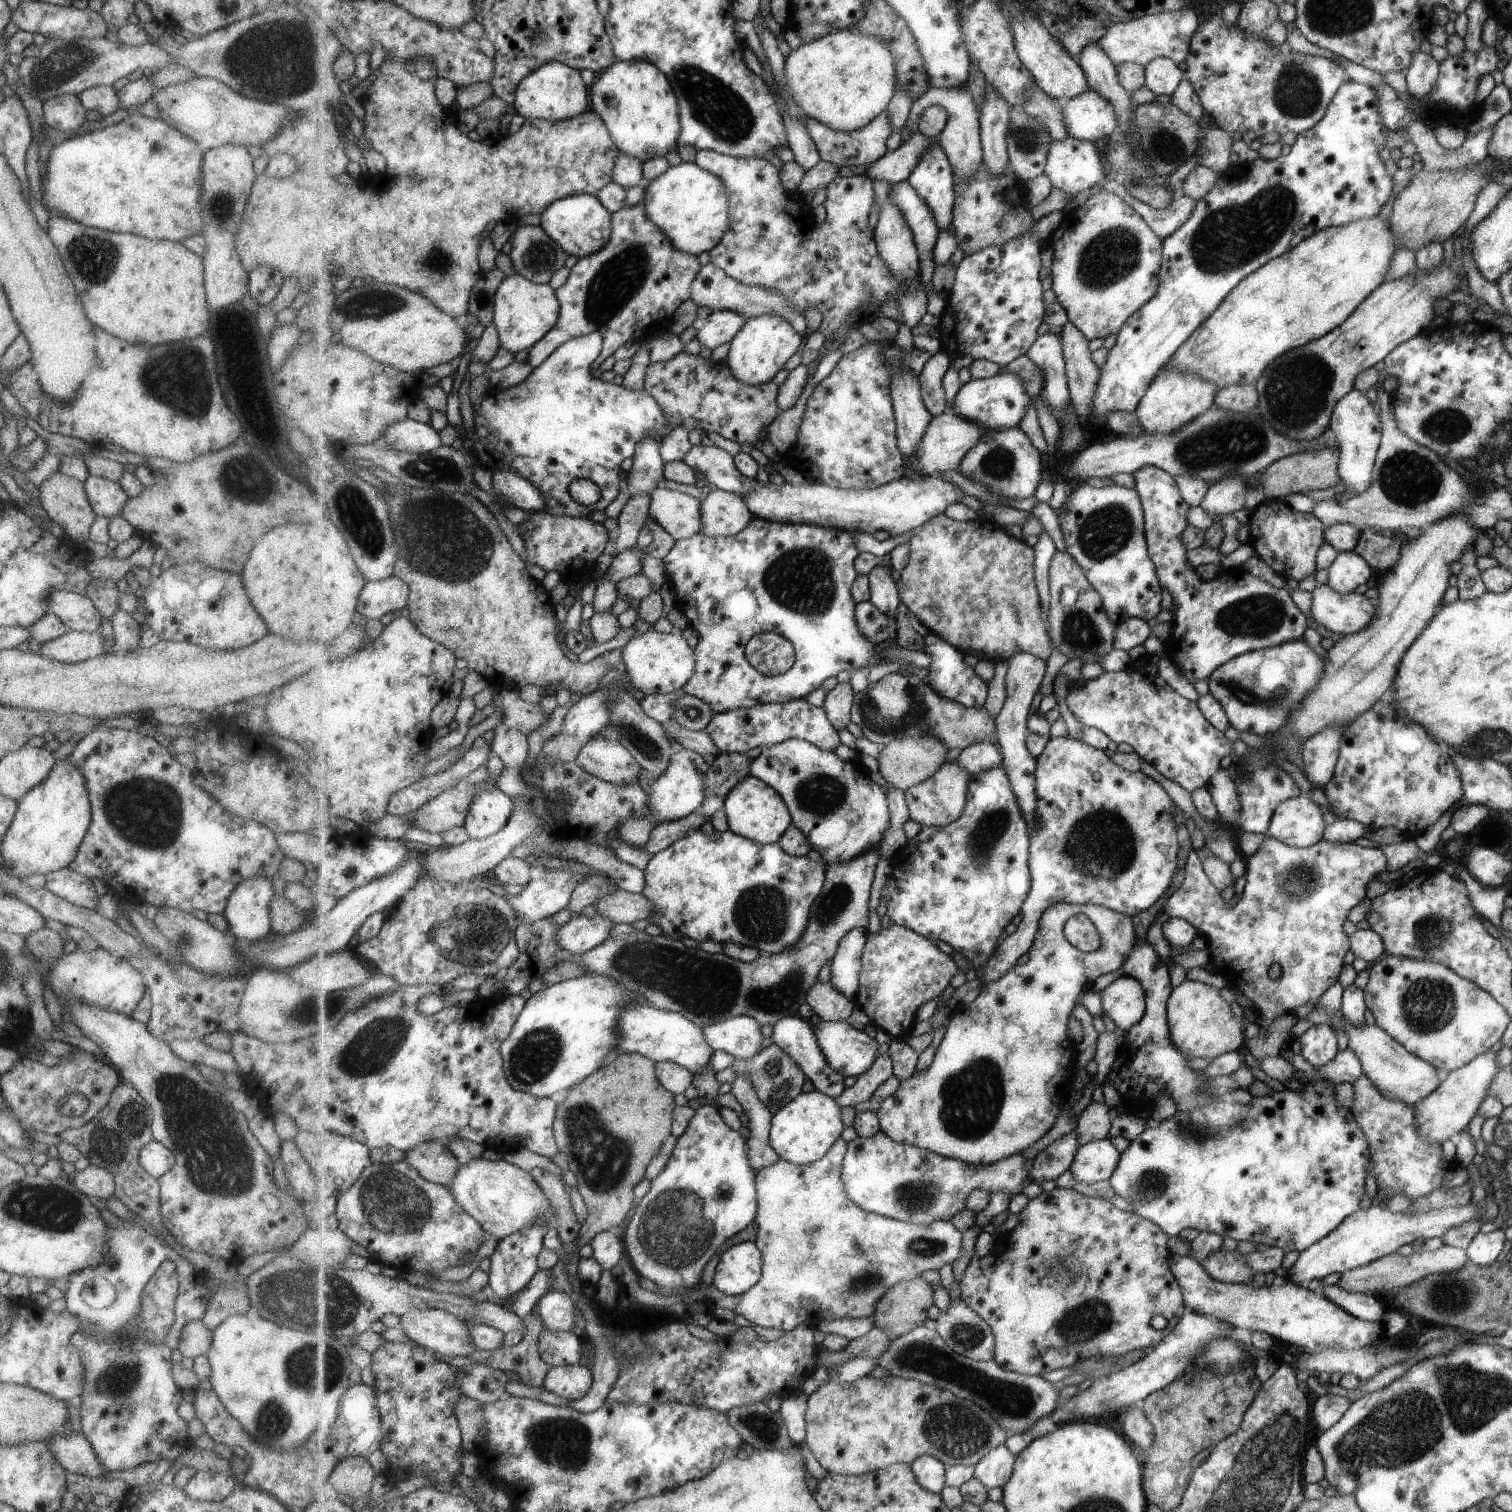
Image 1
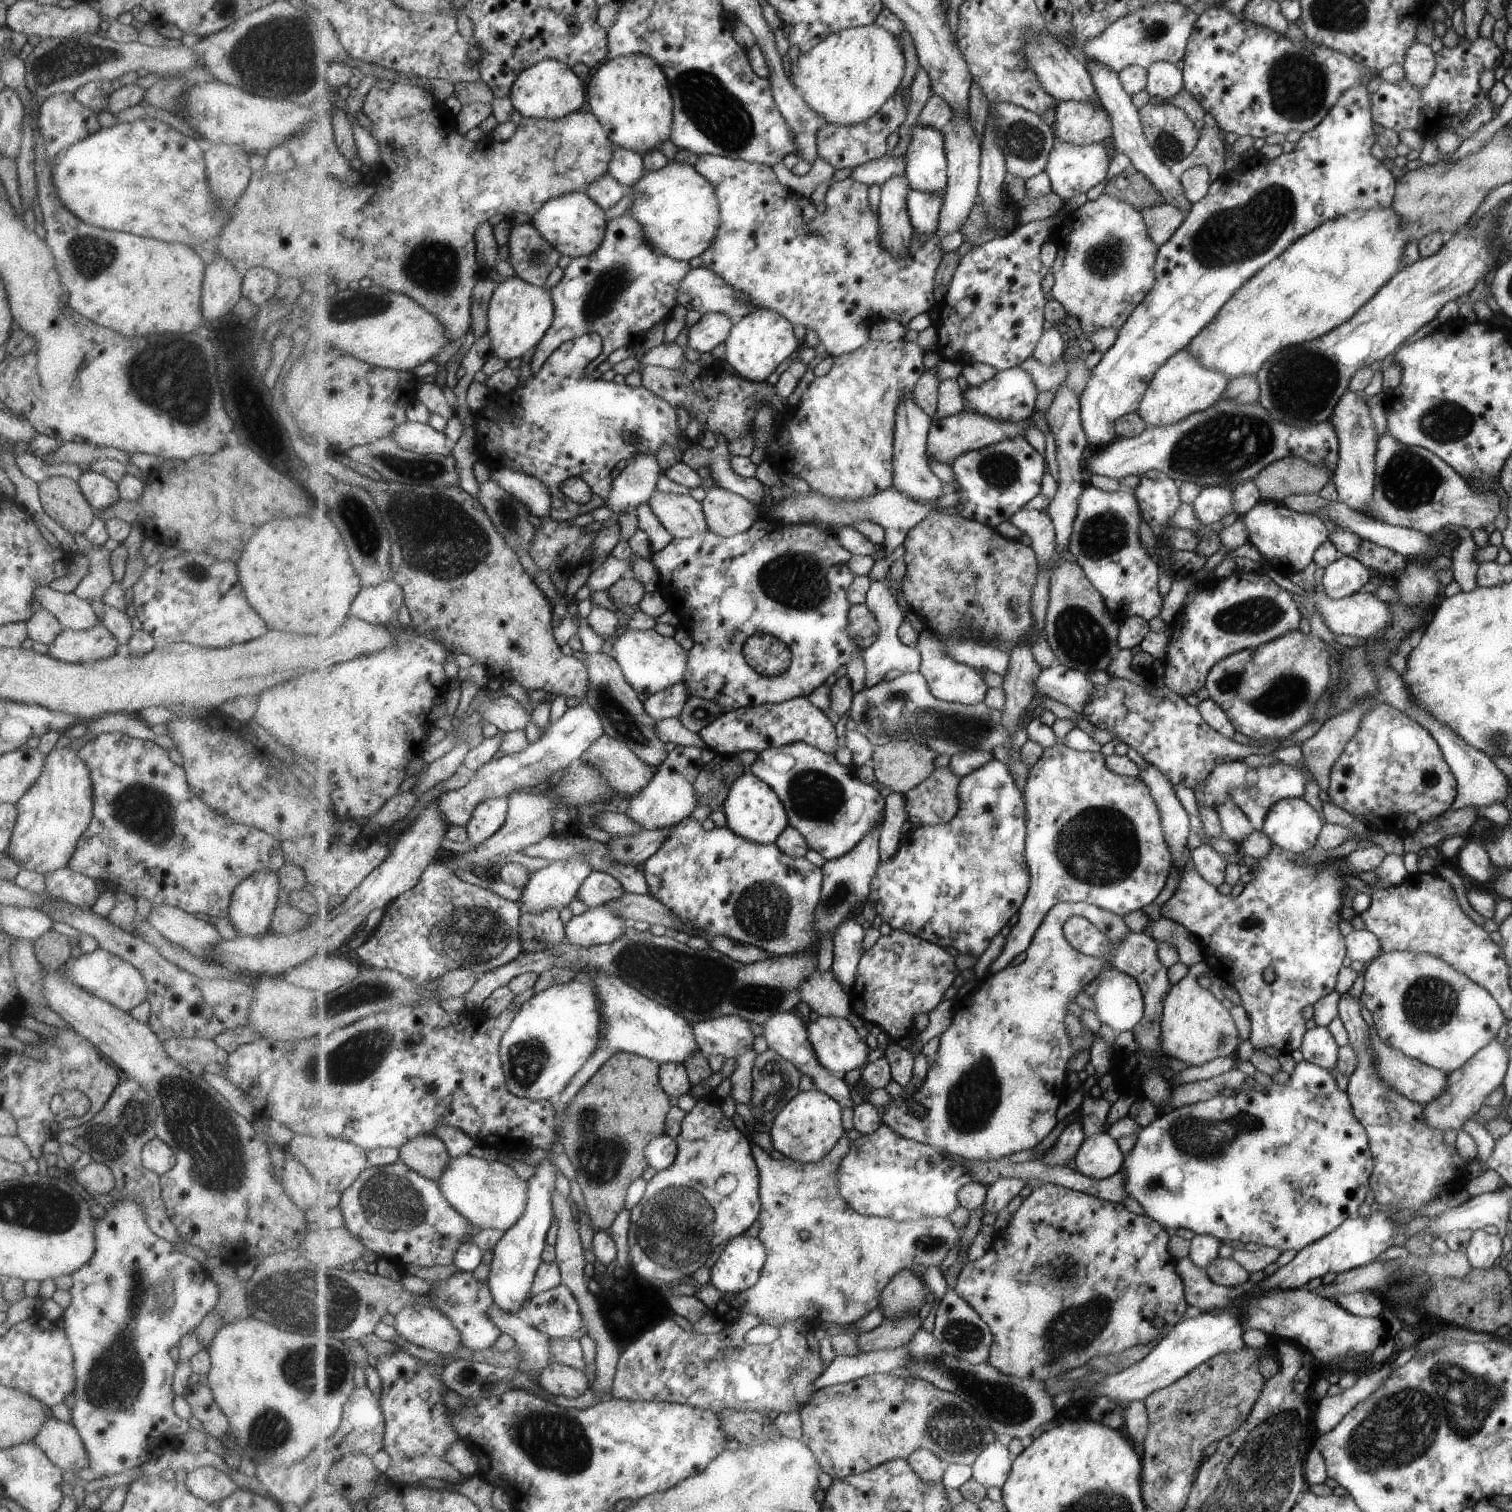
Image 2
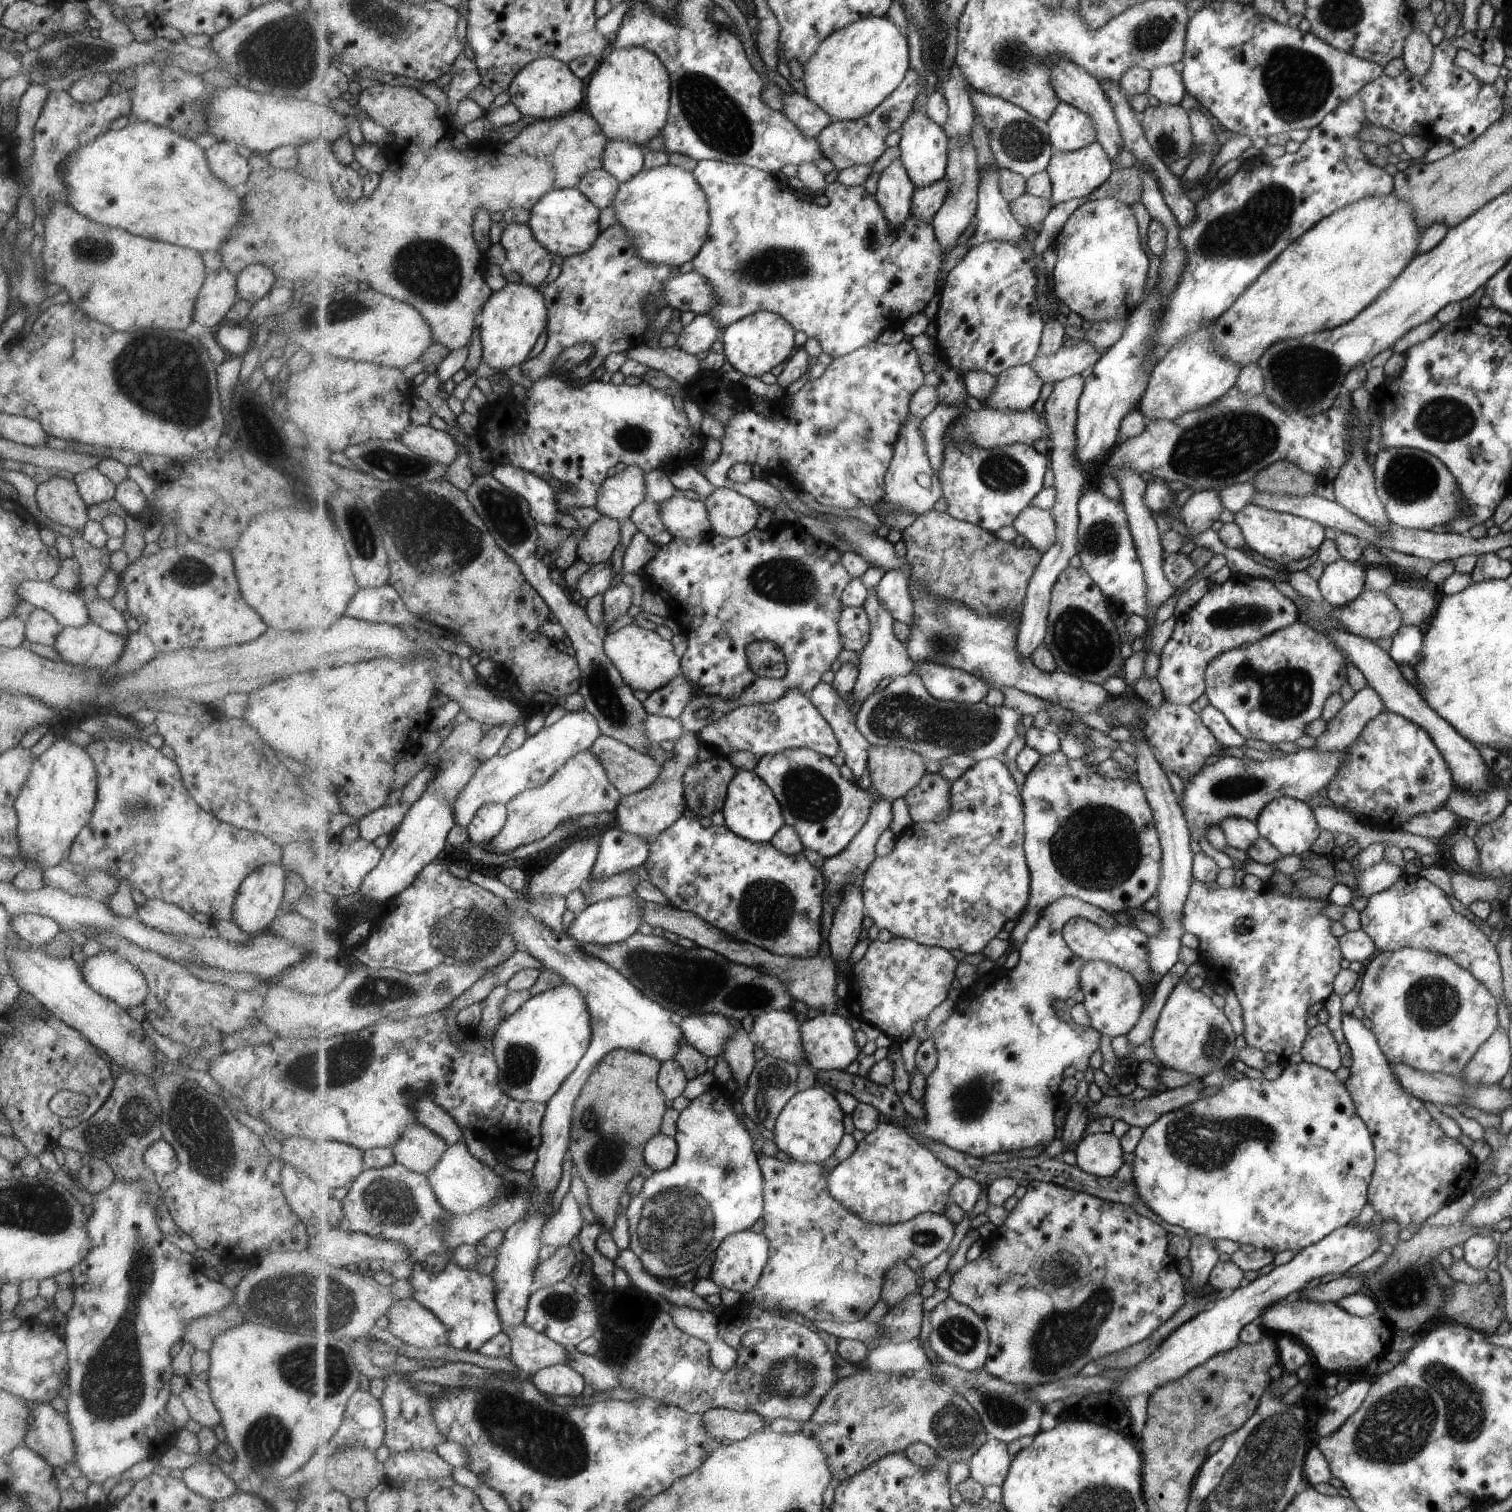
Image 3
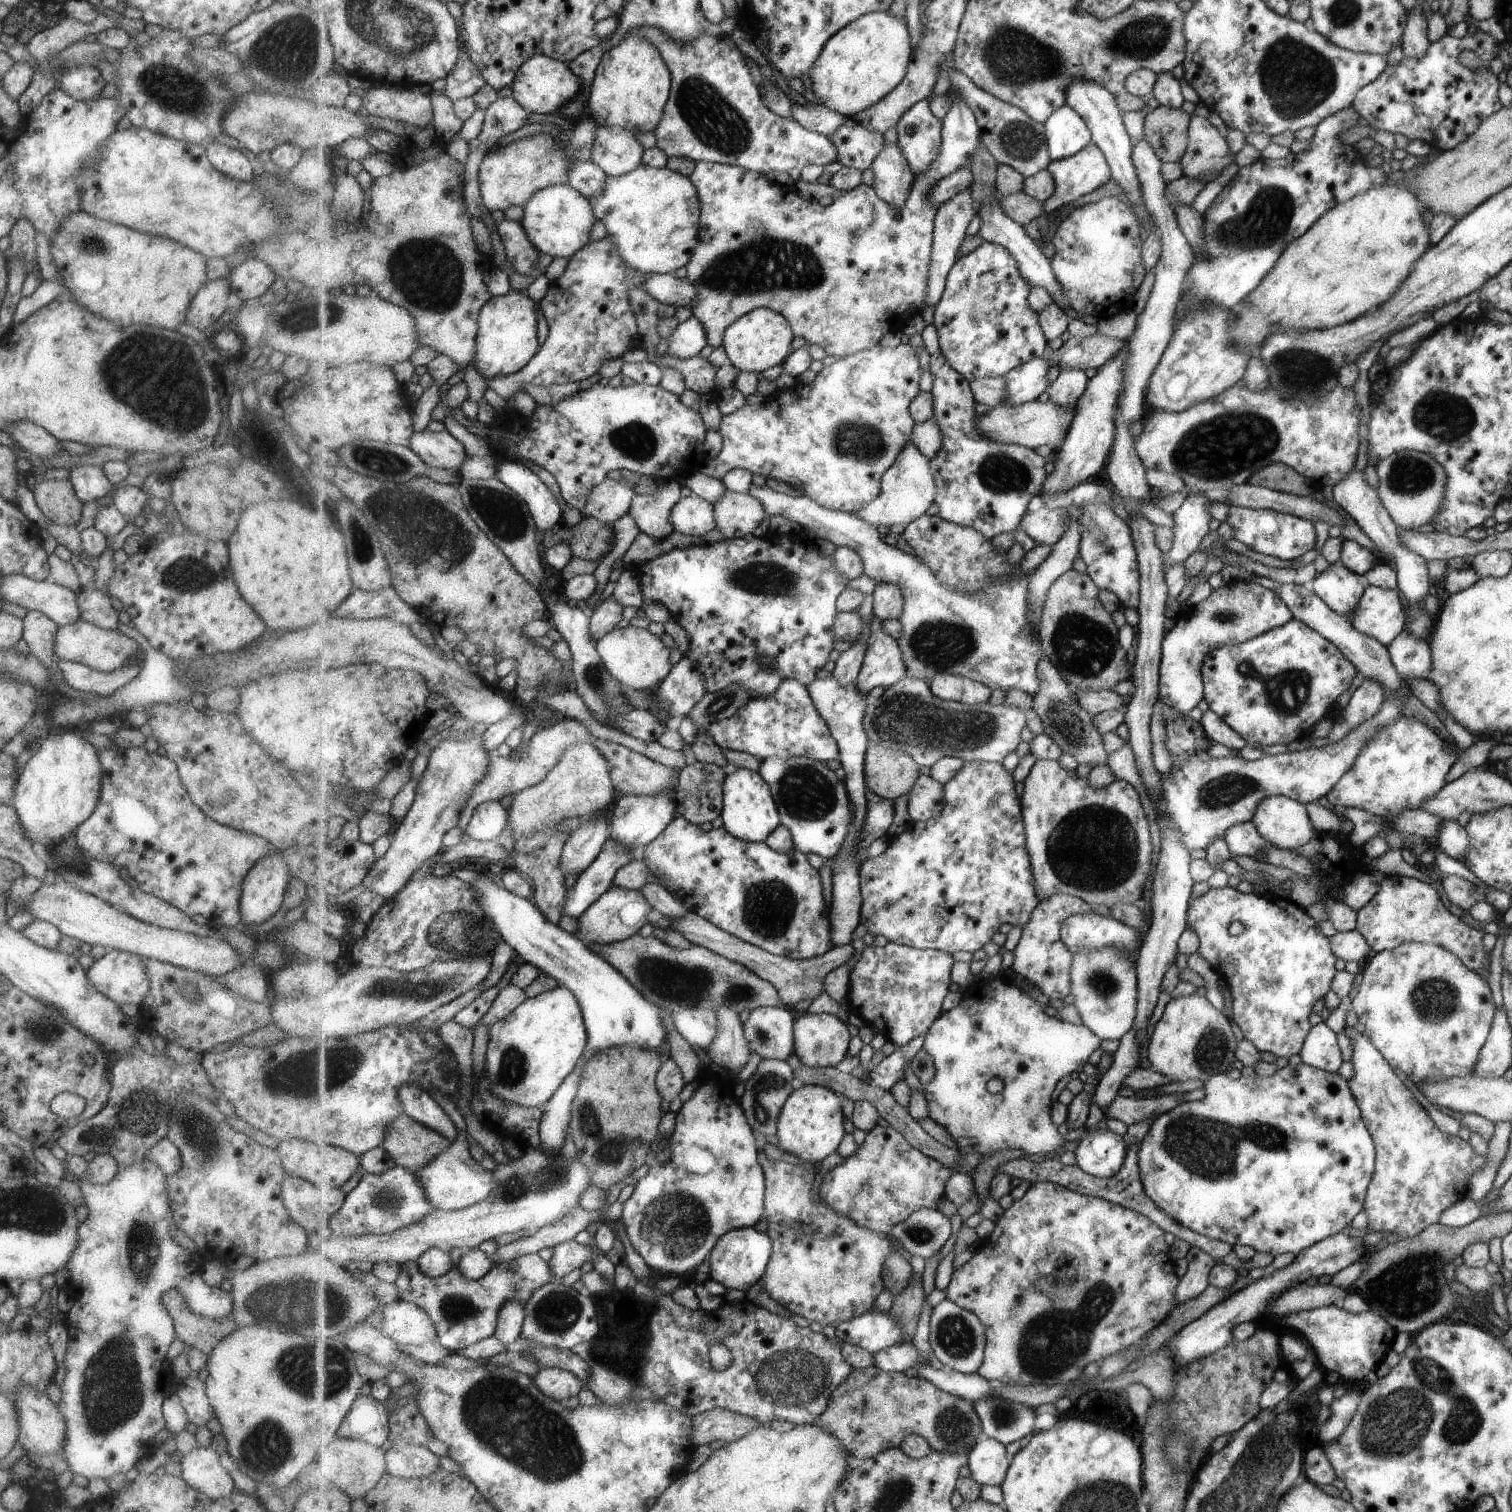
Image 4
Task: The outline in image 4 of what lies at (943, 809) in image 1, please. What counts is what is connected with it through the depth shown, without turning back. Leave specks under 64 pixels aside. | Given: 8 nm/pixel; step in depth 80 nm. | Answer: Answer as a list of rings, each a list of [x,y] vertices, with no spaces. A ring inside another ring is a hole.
[[[922,774],[909,790],[909,816],[912,821],[938,817],[945,806],[945,785],[931,775]]]

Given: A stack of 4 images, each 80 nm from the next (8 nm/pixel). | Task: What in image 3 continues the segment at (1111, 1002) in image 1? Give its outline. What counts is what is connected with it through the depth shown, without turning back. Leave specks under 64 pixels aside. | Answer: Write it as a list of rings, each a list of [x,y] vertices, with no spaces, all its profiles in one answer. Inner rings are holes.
[[[1088,961],[1082,966],[1080,981],[1084,994],[1082,1003],[1090,1018],[1090,1024],[1103,1036],[1115,1038],[1120,1034],[1126,1034],[1139,1022],[1145,1000],[1141,986],[1132,973],[1125,972],[1120,966],[1107,961]]]

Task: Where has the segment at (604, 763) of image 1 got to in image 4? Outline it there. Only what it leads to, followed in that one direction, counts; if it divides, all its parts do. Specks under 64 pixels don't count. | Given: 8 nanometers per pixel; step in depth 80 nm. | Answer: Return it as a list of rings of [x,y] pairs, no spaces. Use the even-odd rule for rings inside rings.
[[[595,739],[593,744],[601,749],[601,752],[608,758],[609,768],[612,772],[612,781],[617,792],[622,795],[658,795],[667,791],[676,792],[679,782],[679,772],[674,768],[651,760],[648,756],[635,752],[622,744],[611,742],[605,739]]]

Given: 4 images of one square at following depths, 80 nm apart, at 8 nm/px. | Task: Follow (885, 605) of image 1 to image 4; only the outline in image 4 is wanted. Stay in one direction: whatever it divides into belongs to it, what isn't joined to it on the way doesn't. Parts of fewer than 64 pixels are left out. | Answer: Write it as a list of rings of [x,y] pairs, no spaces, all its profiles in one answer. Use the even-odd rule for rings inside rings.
[[[877,616],[872,618],[868,649],[856,680],[860,691],[865,695],[877,686],[888,689],[892,684],[908,676],[903,651],[898,640],[883,628],[884,622]]]

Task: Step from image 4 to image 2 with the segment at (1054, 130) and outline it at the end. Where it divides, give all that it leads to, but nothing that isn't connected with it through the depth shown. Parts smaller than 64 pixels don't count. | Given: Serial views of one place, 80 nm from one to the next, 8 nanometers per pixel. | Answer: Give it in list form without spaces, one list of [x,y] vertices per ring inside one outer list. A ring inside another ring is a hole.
[[[1060,101],[1055,110],[1056,121],[1053,126],[1059,141],[1078,145],[1100,143],[1114,134],[1114,124],[1106,108],[1096,107],[1093,103],[1079,101]]]

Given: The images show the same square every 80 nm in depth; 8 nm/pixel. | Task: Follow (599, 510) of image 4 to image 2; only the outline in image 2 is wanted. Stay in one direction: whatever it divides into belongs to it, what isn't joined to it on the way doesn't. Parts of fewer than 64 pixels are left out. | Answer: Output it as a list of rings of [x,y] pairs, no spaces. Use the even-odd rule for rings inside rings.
[[[637,455],[635,459],[631,460],[628,465],[620,472],[619,476],[609,483],[609,497],[607,502],[602,502],[607,505],[611,510],[614,510],[615,515],[619,515],[626,510],[632,508],[639,508],[641,505],[649,504],[650,498],[656,491],[657,480],[659,476],[664,474],[662,466],[660,465],[657,455]]]

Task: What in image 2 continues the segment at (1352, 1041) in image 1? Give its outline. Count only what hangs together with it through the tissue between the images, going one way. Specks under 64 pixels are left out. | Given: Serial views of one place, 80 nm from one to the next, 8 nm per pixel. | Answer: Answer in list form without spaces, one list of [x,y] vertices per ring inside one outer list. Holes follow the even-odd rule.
[[[1373,1027],[1371,1028],[1371,1038],[1372,1052],[1376,1056],[1376,1072],[1385,1085],[1392,1087],[1410,1101],[1416,1102],[1421,1106],[1443,1094],[1444,1088],[1447,1087],[1448,1074],[1393,1048],[1392,1045],[1378,1037]]]

